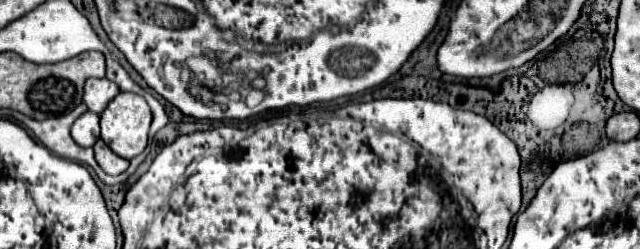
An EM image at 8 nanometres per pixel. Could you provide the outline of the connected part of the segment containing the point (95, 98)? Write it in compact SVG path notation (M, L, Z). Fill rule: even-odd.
M90 78L86 80L86 88L84 88L84 102L88 106L90 112L94 114L102 114L106 110L106 106L110 104L110 100L120 92L120 88L110 82L108 78Z

